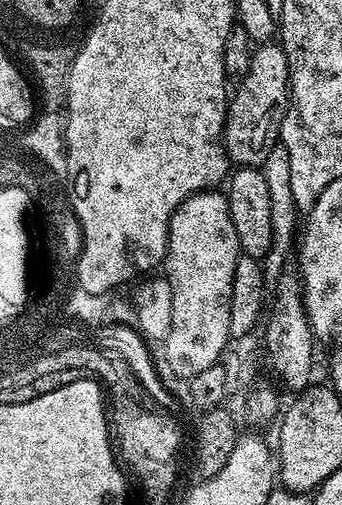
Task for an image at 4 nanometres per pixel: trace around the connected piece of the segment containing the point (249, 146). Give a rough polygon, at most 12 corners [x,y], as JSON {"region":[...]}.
{"region":[[282,45],[254,47],[227,104],[223,146],[262,167],[289,114]]}

